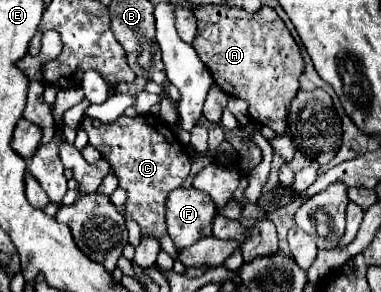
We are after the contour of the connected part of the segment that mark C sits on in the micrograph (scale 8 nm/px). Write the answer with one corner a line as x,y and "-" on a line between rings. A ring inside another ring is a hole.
155,114
145,116
119,116
115,122
101,122
93,118
83,118
79,128
89,136
89,144
95,146
103,158
109,162
111,172
117,176
119,186
127,190
125,212
139,224
143,234
153,234
159,238
165,228
165,200
171,190
179,188
191,168
191,158
183,152
175,132

